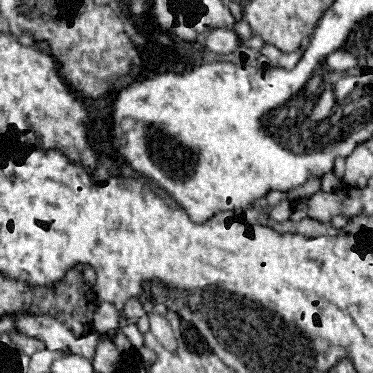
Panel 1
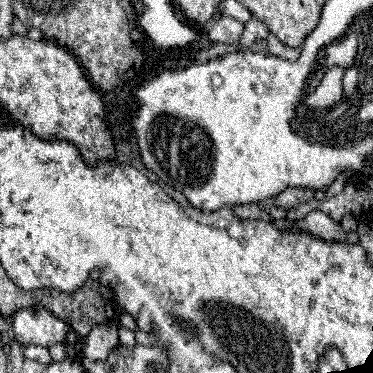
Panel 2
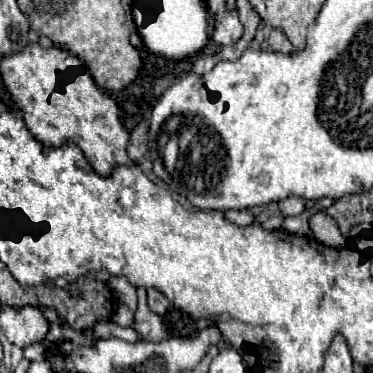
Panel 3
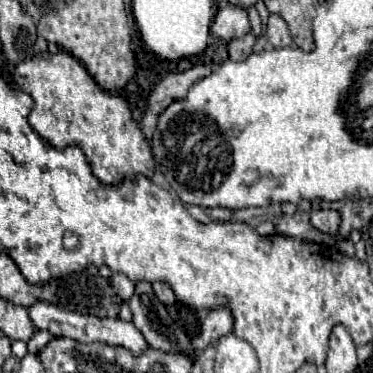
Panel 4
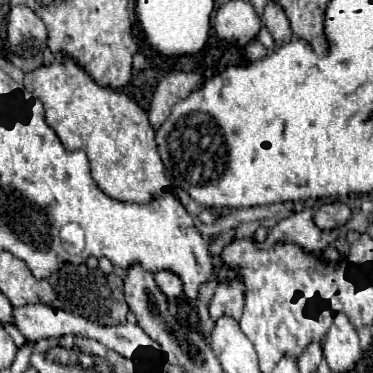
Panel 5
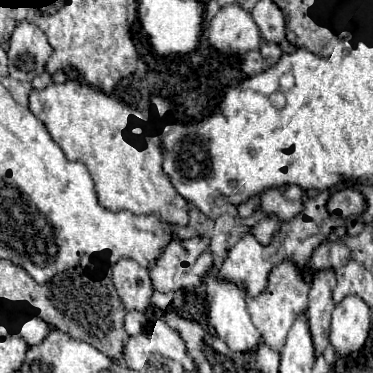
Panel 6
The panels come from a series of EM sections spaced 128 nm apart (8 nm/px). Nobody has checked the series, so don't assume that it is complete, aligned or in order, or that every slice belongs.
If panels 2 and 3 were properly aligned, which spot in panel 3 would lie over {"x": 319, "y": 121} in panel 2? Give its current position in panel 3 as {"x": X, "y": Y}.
{"x": 323, "y": 124}

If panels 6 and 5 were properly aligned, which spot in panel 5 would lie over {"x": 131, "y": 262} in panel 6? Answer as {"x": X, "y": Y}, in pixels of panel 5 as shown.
{"x": 137, "y": 253}

